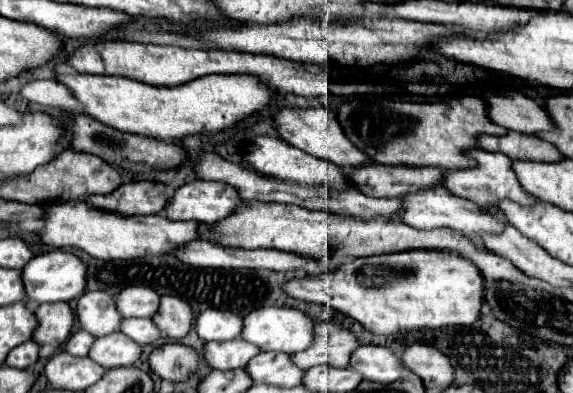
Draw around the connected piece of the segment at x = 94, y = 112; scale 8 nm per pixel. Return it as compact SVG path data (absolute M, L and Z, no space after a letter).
M82 73L56 75L56 79L74 93L86 115L118 131L160 139L180 139L194 133L222 131L242 117L266 107L272 99L272 89L258 83L258 77L246 75L206 75L178 87L152 87L128 77Z

